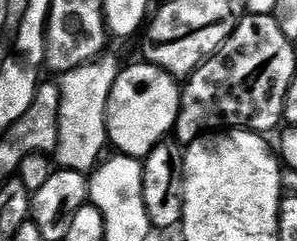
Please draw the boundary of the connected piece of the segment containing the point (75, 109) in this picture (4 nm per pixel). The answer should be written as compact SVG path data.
M100 56L73 71L58 78L61 107L59 108L59 126L57 127L57 147L53 161L58 168L90 174L104 156L103 148L108 148L107 140L107 104L117 79L121 62L115 57Z

